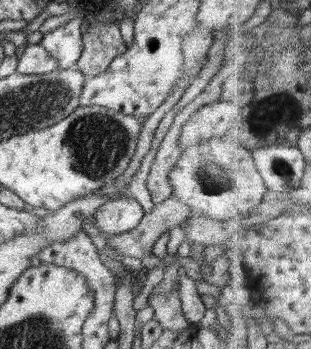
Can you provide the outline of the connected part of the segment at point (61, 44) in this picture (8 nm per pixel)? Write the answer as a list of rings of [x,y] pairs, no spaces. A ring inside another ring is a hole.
[[[77,16],[75,19],[68,21],[65,25],[45,33],[43,39],[41,39],[41,42],[38,43],[51,56],[57,59],[59,69],[71,69],[77,67],[79,57],[81,56],[81,51],[83,50],[83,45],[81,42],[82,34],[81,30],[79,29],[81,23],[82,17]]]

